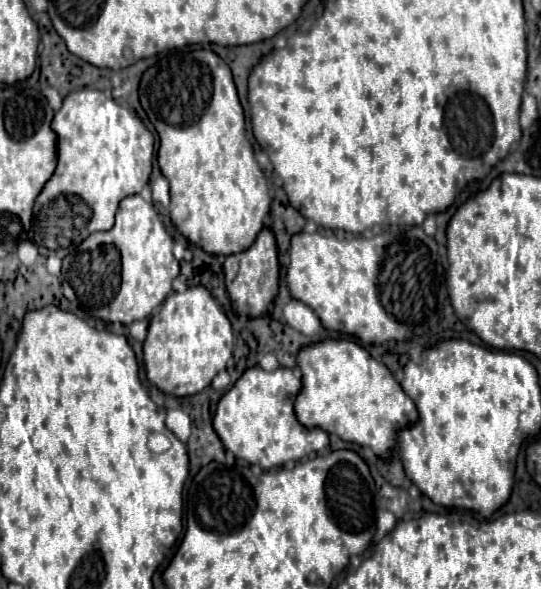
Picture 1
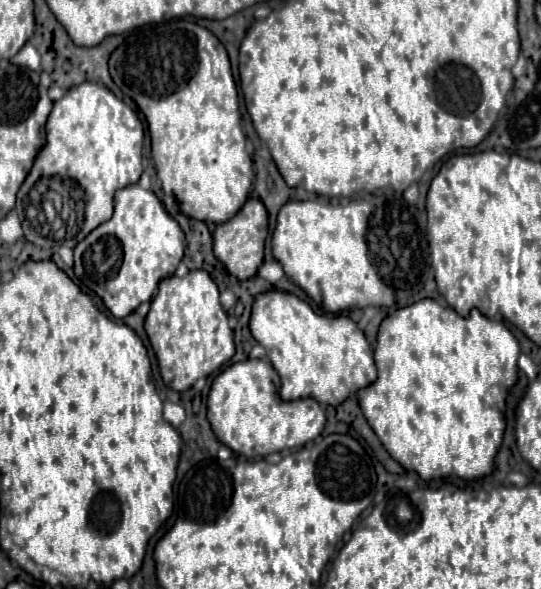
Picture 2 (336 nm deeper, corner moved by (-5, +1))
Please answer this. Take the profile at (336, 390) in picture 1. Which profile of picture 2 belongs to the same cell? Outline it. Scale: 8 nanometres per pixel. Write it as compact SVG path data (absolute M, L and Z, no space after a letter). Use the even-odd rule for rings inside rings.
M260 294L252 308L250 330L282 378L280 396L284 400L314 398L324 406L338 406L378 378L374 352L364 332L348 316L312 312L312 308L294 294Z

